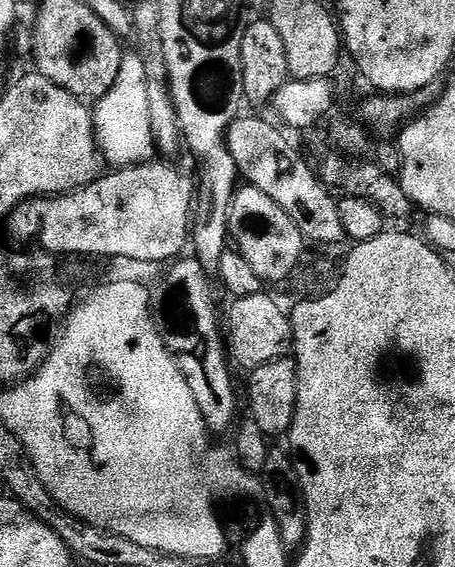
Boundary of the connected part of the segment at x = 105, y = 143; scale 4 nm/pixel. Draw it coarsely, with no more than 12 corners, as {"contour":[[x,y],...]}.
{"contour":[[136,51],[95,102],[109,166],[140,165],[157,150],[146,72]]}

